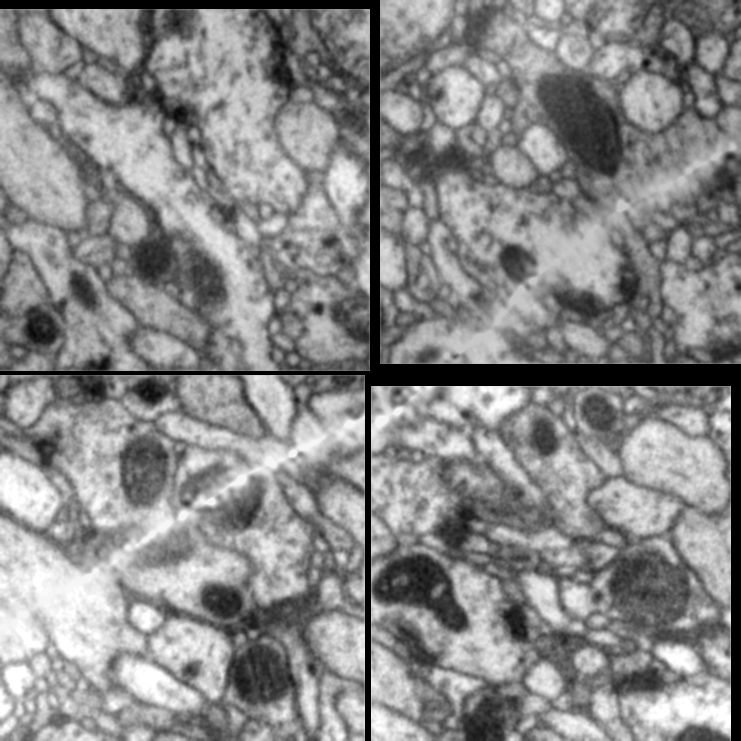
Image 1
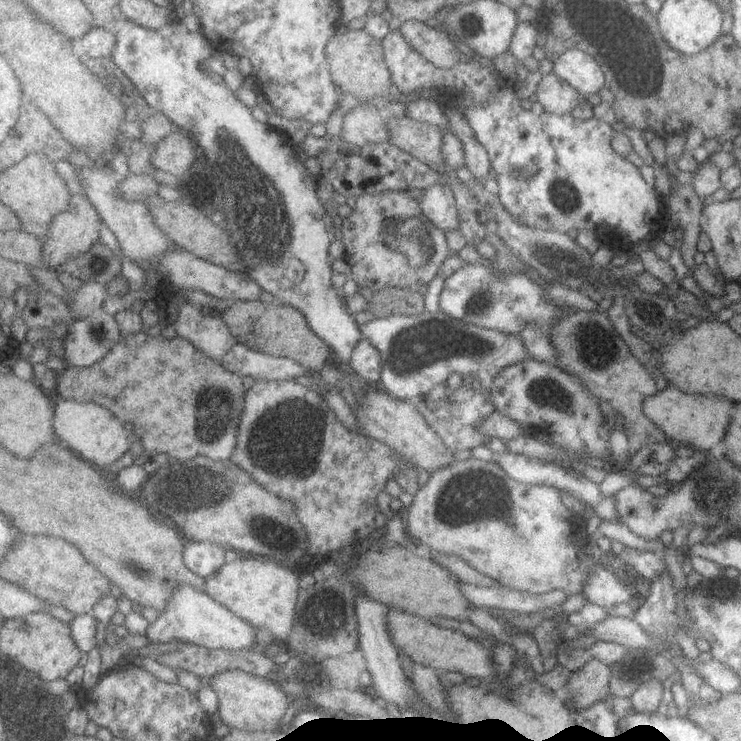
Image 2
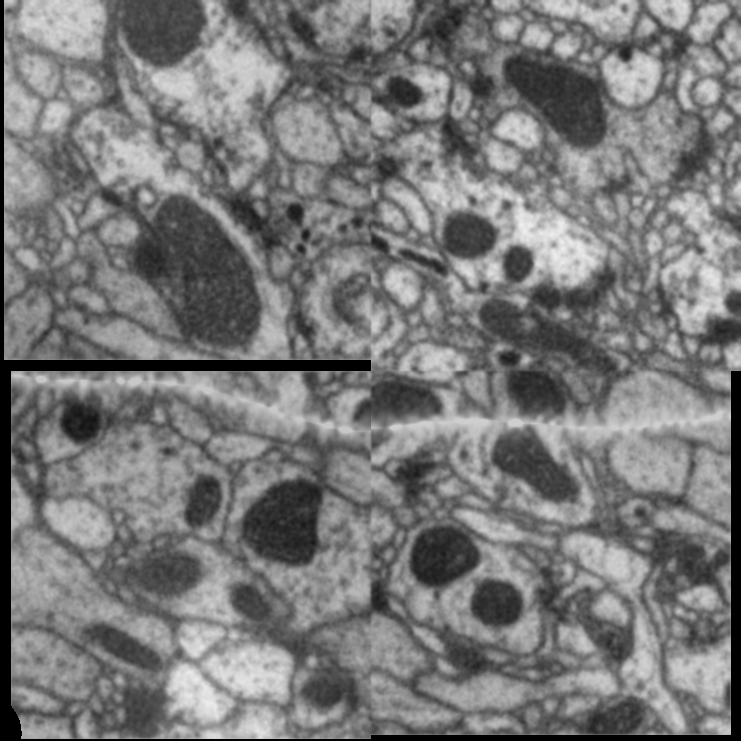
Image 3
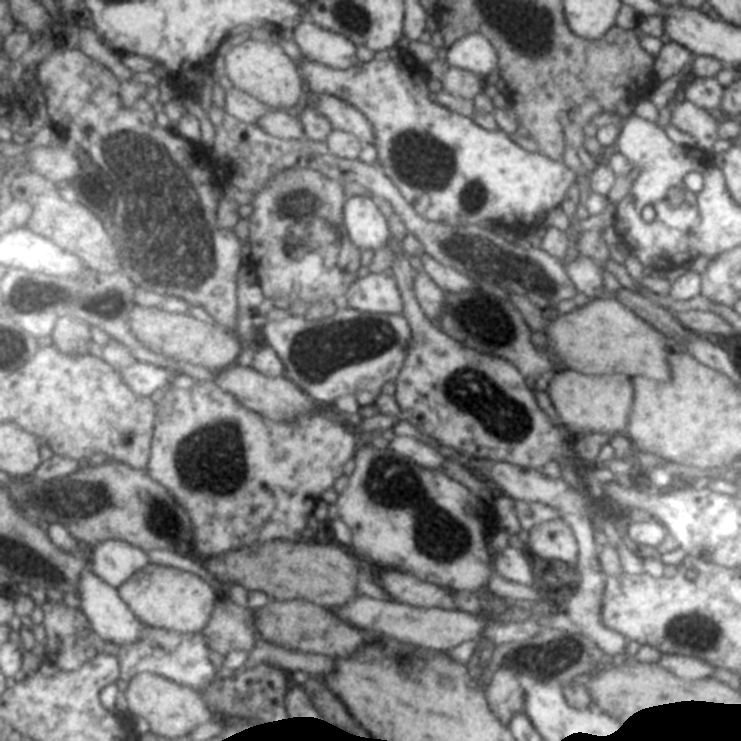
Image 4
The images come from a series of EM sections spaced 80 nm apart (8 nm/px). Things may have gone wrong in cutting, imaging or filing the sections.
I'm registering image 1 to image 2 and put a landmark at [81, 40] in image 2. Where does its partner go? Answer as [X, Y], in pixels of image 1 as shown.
[34, 102]

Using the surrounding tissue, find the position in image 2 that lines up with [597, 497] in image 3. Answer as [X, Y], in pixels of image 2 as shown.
[626, 443]

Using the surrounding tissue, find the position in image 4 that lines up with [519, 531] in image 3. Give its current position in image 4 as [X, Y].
[467, 464]

